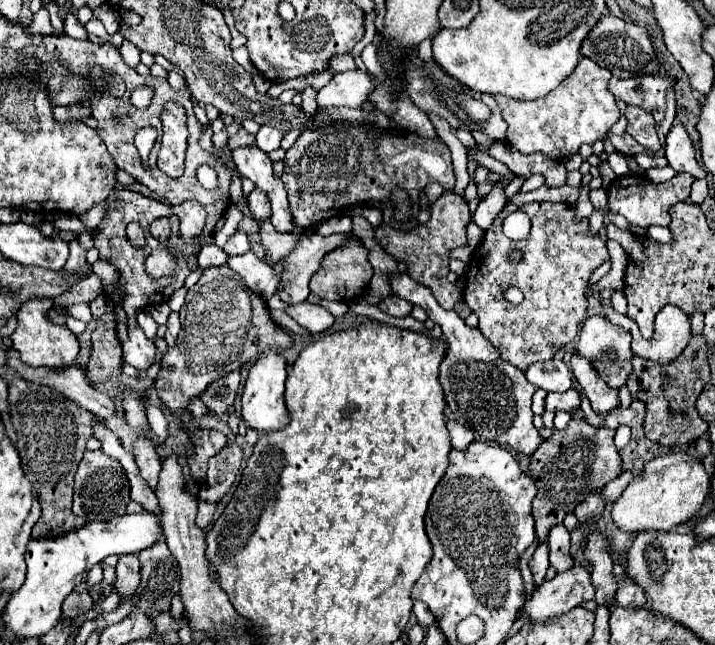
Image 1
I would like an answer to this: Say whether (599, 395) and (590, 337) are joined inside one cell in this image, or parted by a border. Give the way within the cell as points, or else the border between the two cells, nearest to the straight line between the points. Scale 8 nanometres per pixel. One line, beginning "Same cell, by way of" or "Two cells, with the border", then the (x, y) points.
Two cells, with the border (574, 353), (591, 362), (592, 369), (595, 369), (595, 372), (607, 383), (607, 386), (618, 391)

